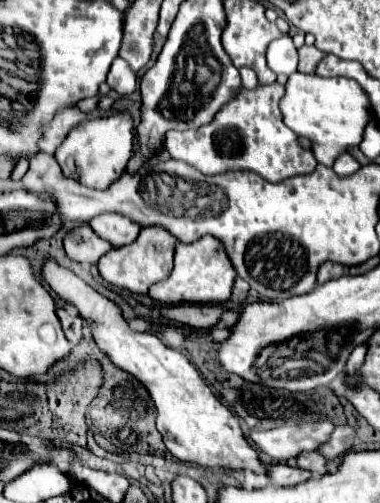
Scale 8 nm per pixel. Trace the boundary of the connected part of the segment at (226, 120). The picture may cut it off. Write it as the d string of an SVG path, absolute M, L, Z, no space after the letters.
M279 82L257 86L255 90L243 88L235 100L217 112L211 124L205 124L199 130L189 130L189 134L169 130L163 142L165 150L171 158L187 162L205 174L225 172L227 168L241 168L253 170L269 182L285 180L297 174L309 174L315 170L317 162L311 150L303 150L297 144L297 134L281 120L277 102L281 100L283 92L285 88Z

